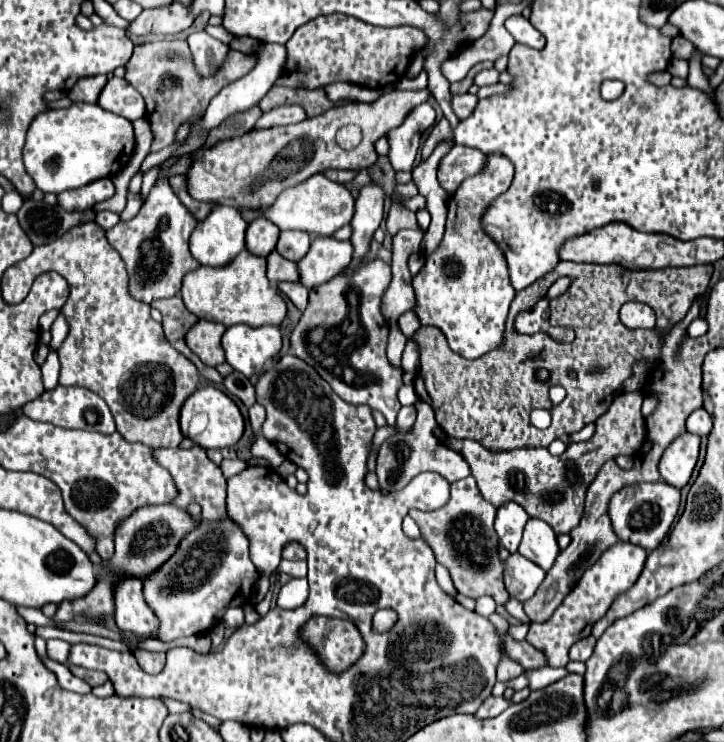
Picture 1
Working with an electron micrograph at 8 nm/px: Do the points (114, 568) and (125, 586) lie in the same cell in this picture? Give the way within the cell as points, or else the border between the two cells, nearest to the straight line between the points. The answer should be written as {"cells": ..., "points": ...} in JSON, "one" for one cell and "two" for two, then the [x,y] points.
{"cells":"two","points":[[113,615],[114,583],[124,575],[133,575],[143,580]]}

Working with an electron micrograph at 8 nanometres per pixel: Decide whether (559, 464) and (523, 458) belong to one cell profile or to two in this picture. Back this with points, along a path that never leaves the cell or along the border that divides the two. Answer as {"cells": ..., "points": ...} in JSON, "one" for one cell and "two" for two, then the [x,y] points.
{"cells":"one","points":[[549,458]]}

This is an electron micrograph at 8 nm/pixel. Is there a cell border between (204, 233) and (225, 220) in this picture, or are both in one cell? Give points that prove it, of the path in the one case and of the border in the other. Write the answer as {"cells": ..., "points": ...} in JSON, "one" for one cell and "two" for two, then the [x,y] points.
{"cells":"one","points":[[221,237]]}

